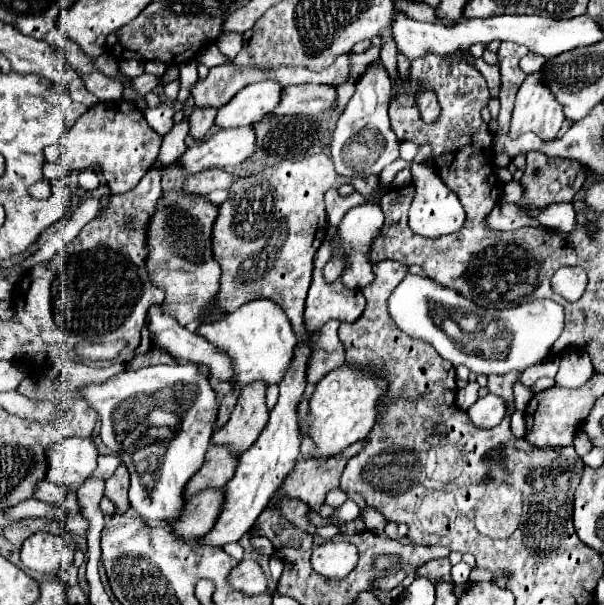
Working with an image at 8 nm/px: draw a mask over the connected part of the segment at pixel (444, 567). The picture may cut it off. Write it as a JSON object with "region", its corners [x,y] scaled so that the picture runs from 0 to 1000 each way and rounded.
{"region":[[[722,924],[722,927],[709,927],[705,934],[699,934],[689,947],[692,954],[709,954],[715,964],[735,957],[742,964],[748,964],[745,957],[745,927],[742,924]]]}

